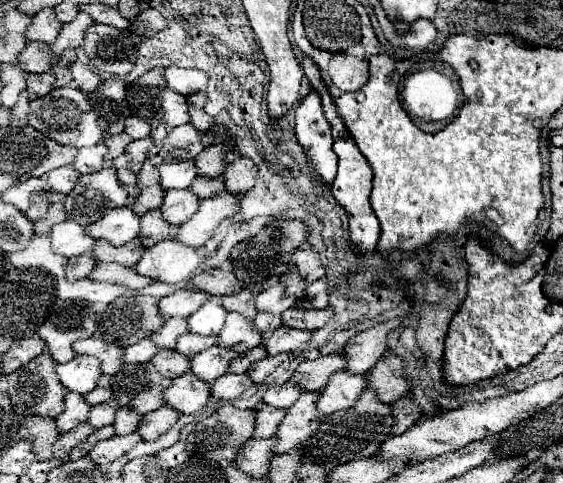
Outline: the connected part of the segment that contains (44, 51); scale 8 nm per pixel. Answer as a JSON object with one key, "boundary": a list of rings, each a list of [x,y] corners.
{"boundary":[[[41,41],[27,43],[25,51],[19,57],[19,65],[23,65],[23,69],[27,69],[29,73],[47,73],[53,69],[53,65],[57,61],[59,61],[59,57],[51,53],[51,47],[41,45]]]}

